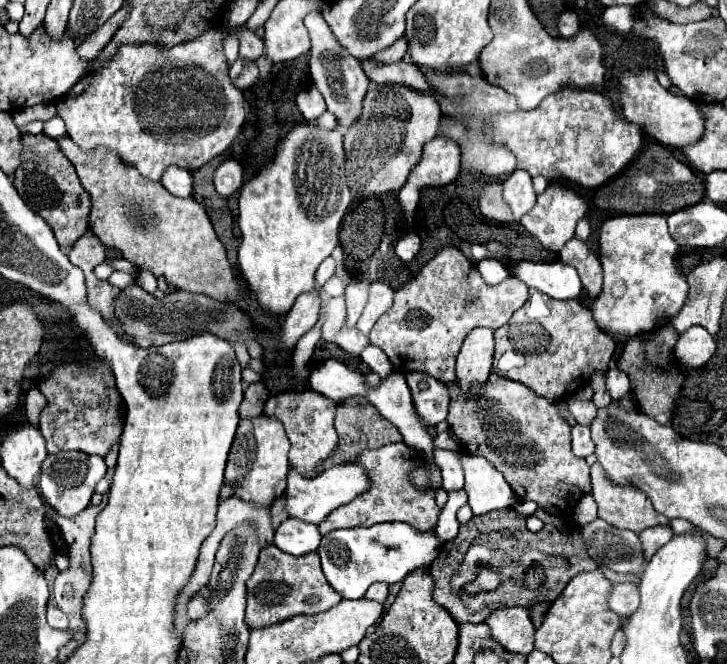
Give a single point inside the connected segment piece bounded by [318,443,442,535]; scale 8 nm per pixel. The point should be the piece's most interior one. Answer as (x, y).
(392, 497)

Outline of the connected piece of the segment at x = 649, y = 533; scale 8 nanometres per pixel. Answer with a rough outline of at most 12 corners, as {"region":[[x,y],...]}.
{"region":[[650,527],[638,537],[642,541],[644,559],[672,539],[672,529]]}

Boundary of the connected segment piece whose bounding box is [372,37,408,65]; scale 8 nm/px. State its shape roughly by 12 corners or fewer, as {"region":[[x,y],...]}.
{"region":[[396,41],[392,49],[384,49],[372,61],[382,65],[400,63],[408,43]]}

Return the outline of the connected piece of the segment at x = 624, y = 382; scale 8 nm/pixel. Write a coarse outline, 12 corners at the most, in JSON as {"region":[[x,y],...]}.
{"region":[[620,369],[606,371],[606,389],[614,399],[630,391],[630,381]]}

